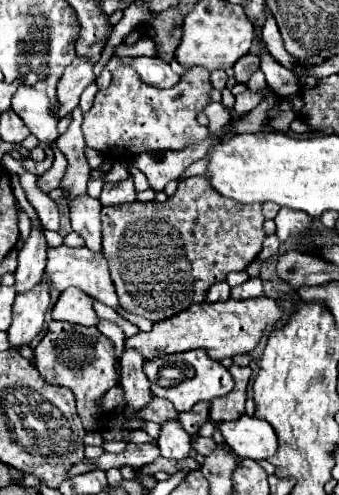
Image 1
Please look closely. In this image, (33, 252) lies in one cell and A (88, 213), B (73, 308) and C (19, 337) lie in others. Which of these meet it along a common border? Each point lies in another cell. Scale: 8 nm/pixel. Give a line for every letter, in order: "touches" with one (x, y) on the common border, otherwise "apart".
A: apart
B: apart
C: touches (31, 287)

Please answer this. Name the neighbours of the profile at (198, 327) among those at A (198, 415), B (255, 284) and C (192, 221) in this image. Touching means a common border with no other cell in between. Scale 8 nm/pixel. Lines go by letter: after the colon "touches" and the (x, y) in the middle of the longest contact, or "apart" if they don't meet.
A: apart
B: touches (247, 299)
C: touches (180, 311)

